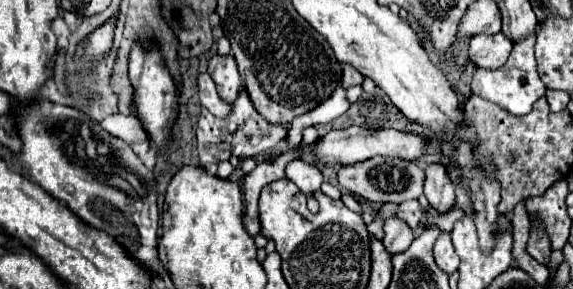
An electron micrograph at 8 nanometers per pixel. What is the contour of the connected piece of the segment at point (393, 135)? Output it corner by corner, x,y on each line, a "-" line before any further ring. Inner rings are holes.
350,126
346,130
332,130
328,132
322,140
318,140
314,144
314,150
316,150
316,158
322,162
322,164
356,164
356,162
362,162
362,160
368,160
372,156
396,156
396,158
402,158
402,160
416,160
422,150
424,150
424,140
418,138
418,136
412,136
412,134
404,134
404,132
398,132
398,130
366,130
366,128
360,128
360,126

